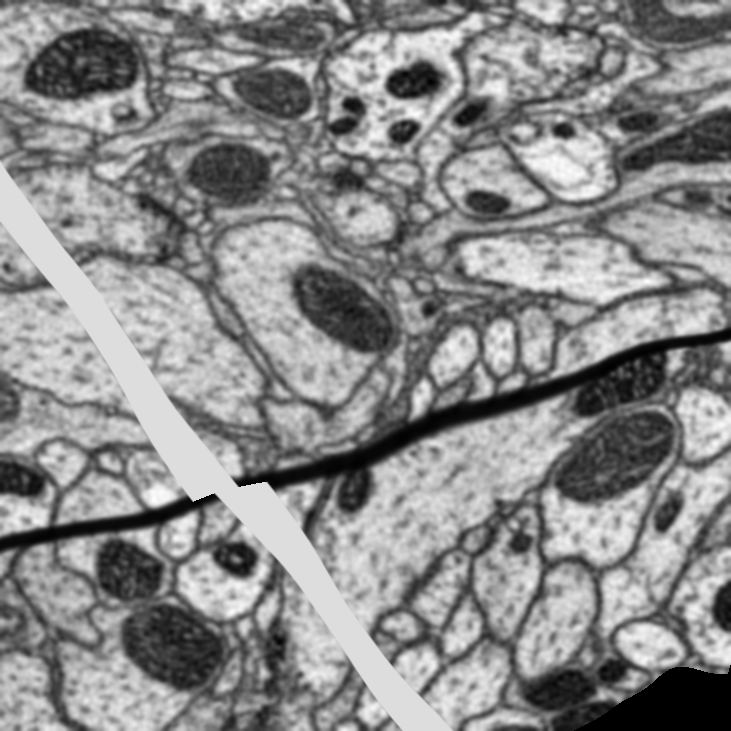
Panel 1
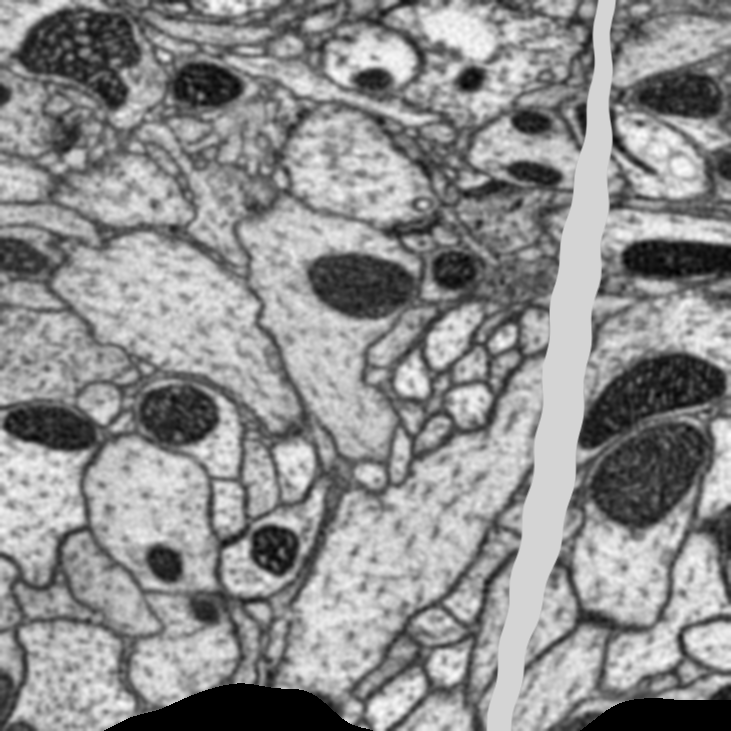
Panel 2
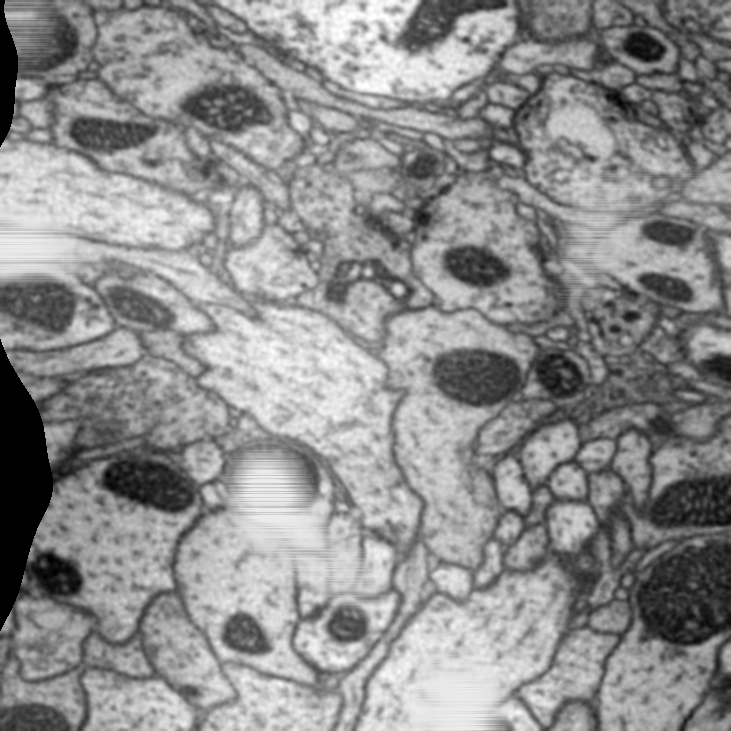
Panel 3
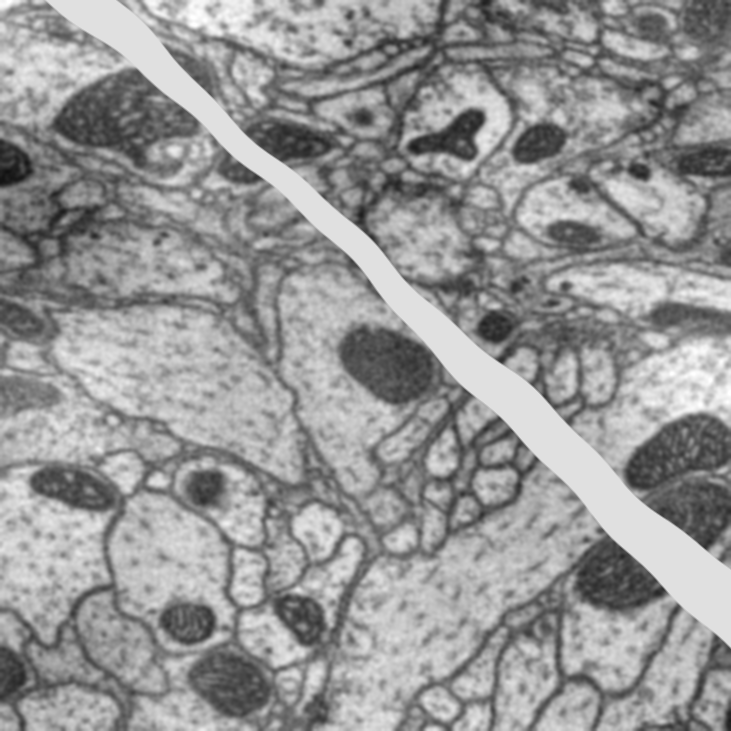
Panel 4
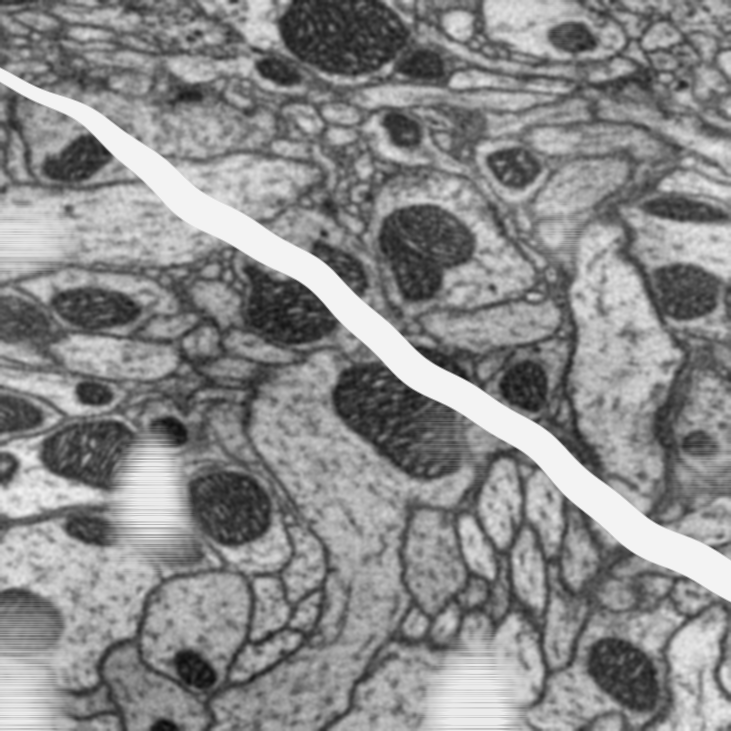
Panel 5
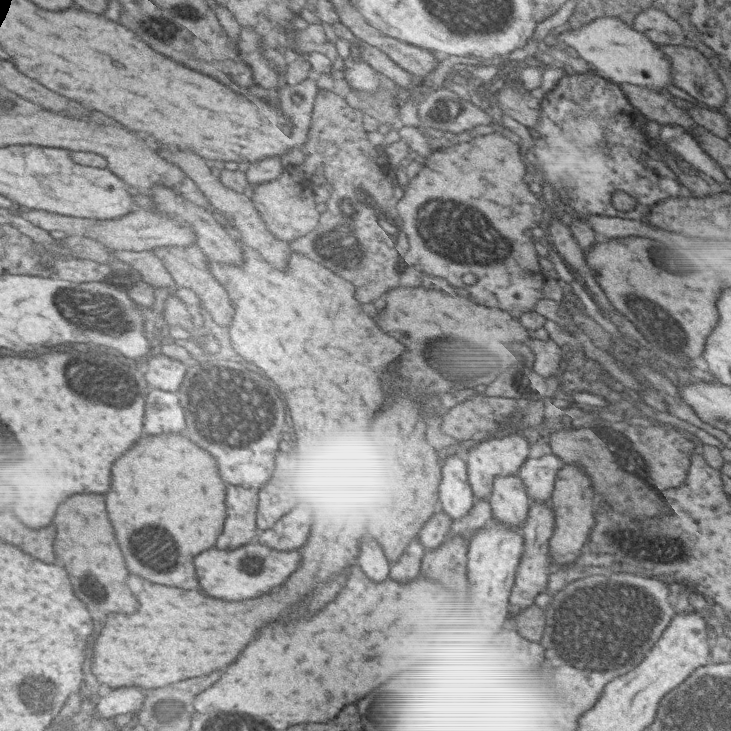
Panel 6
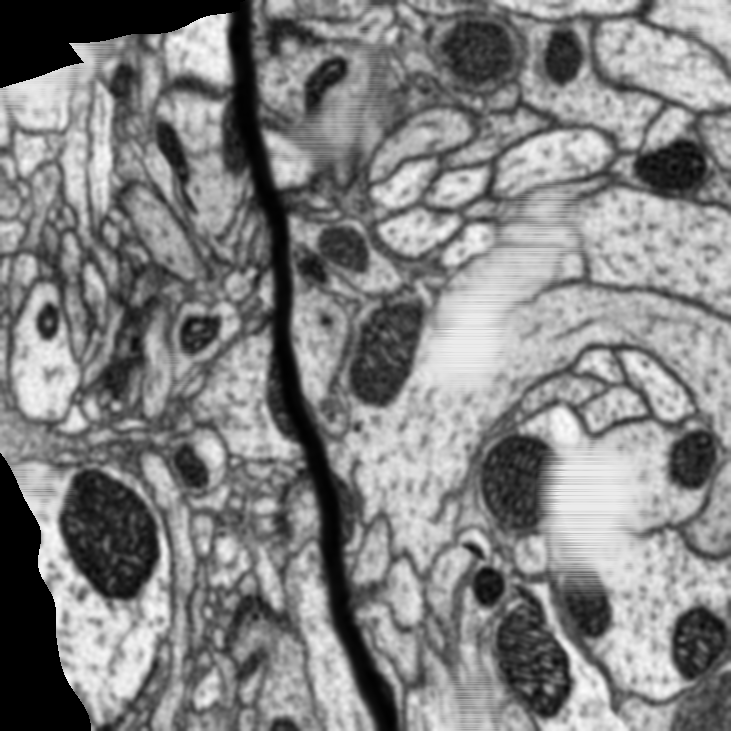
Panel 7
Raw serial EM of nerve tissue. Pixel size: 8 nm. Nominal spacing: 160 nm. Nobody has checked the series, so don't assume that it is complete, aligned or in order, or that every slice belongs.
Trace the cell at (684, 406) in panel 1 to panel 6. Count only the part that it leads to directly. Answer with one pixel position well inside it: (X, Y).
(628, 703)

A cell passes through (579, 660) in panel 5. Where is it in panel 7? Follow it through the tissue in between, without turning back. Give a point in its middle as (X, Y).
(560, 80)

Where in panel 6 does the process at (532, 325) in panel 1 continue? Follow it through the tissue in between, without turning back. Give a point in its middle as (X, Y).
(570, 499)

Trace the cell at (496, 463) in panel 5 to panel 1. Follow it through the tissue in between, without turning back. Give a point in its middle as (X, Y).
(458, 349)

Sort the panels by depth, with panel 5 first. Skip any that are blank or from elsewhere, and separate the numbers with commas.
5, 7, 6, 3, 2, 4, 1

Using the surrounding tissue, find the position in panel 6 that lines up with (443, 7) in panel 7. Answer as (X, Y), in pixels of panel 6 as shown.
(658, 633)

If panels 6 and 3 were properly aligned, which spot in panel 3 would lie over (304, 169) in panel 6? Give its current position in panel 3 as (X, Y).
(288, 236)

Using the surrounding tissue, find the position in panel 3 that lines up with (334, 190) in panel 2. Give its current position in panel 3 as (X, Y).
(459, 277)

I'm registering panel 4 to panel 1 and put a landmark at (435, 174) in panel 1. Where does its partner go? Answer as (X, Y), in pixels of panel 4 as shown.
(501, 201)

